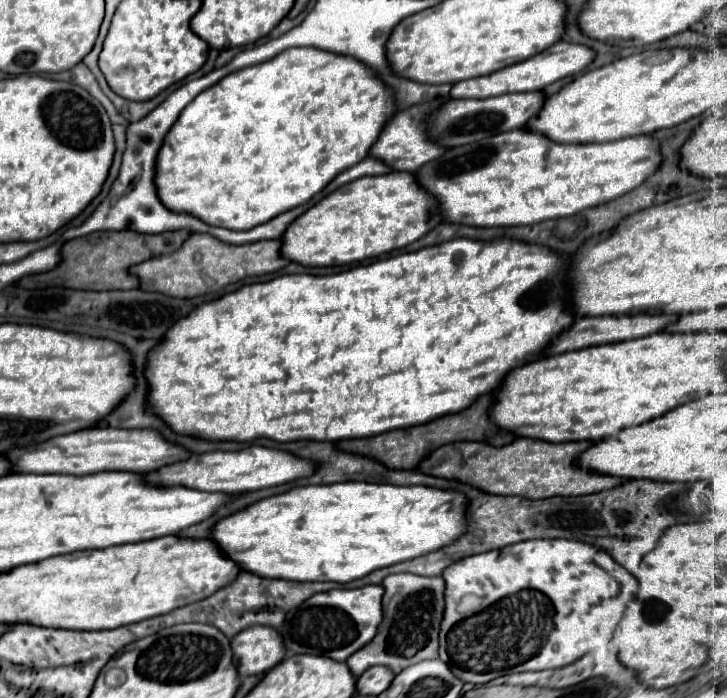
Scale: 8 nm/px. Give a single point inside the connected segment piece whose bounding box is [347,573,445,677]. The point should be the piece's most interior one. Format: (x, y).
(413, 606)

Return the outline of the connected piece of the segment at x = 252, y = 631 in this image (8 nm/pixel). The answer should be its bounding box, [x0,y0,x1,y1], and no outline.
[233,625,285,675]

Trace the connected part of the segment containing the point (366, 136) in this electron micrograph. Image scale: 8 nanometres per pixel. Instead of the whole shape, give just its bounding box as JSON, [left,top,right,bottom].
[155,47,391,229]

